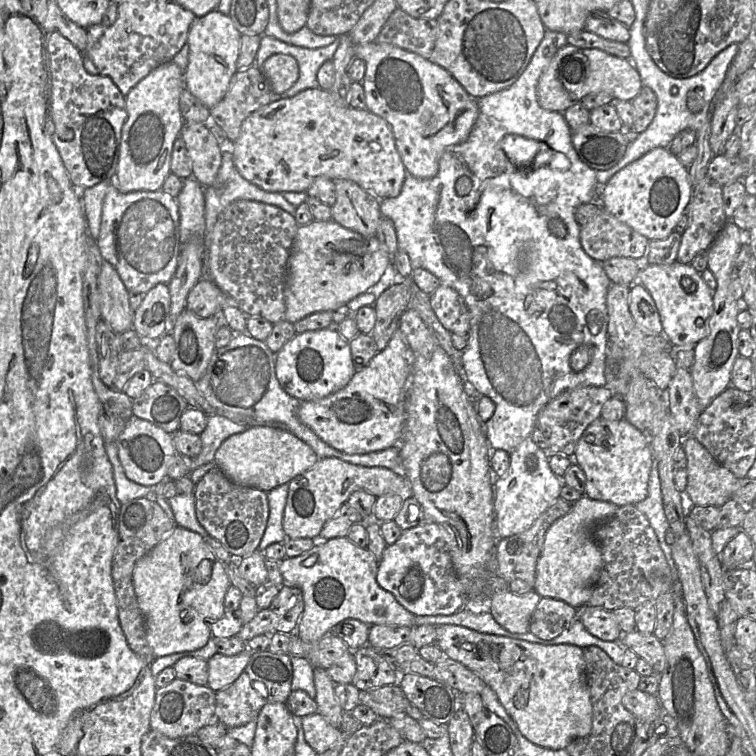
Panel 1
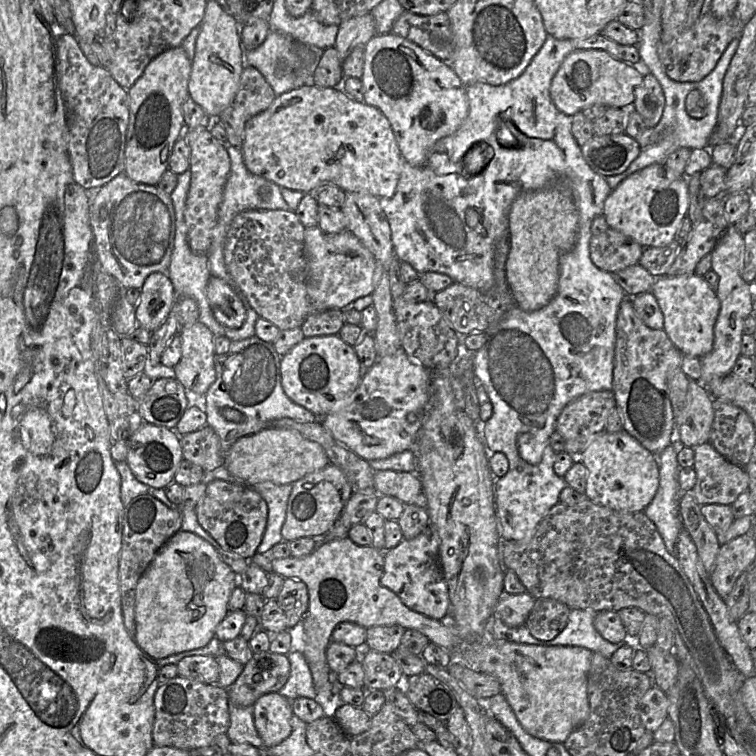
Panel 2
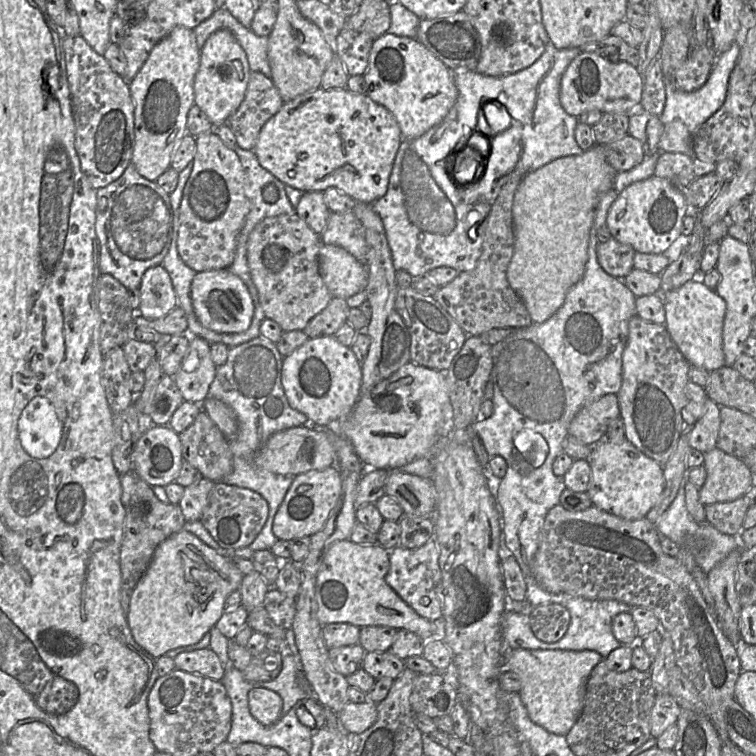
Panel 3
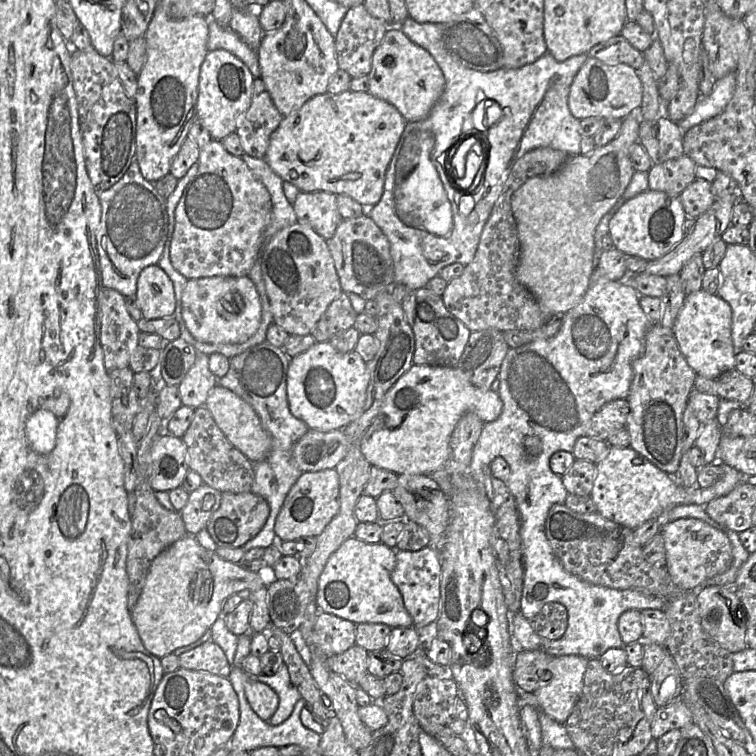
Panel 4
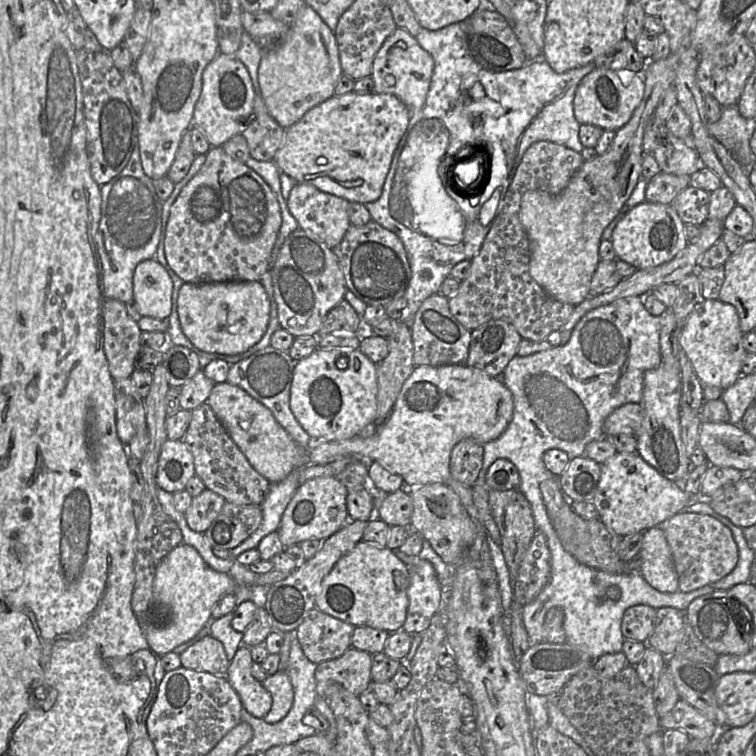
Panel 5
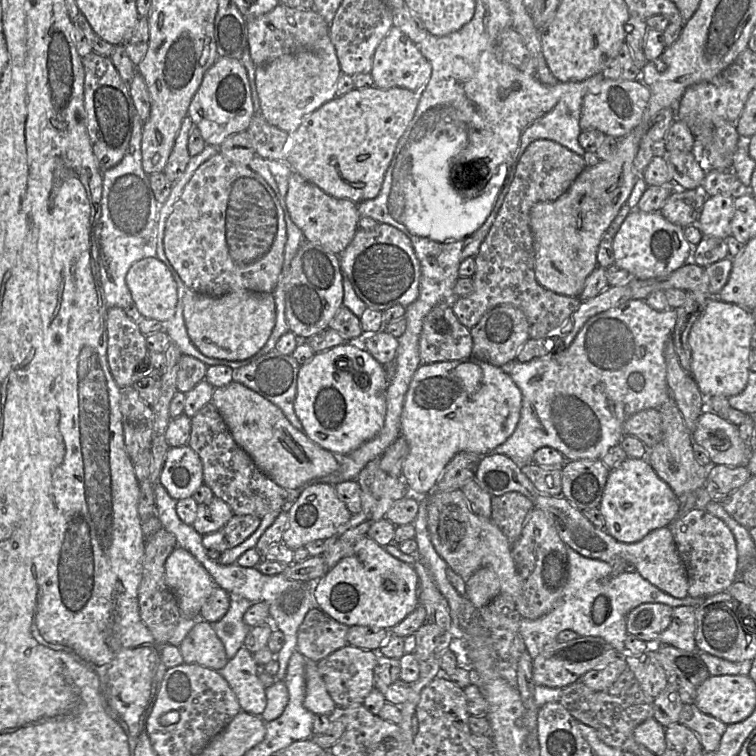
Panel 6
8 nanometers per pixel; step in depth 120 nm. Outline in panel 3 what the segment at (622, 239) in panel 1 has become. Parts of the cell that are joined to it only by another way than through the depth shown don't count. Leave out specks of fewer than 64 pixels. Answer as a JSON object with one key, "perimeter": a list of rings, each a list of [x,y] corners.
{"perimeter":[[[613,237],[606,242],[599,242],[596,247],[600,266],[607,274],[618,279],[625,278],[634,268],[635,253],[630,245],[620,243]]]}

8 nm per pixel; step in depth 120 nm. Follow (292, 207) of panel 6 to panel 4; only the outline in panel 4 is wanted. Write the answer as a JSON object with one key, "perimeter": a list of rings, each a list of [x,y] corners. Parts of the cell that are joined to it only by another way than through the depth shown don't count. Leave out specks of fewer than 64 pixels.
{"perimeter":[[[325,191],[299,192],[292,205],[298,222],[310,225],[324,239],[331,239],[343,220],[336,196]]]}

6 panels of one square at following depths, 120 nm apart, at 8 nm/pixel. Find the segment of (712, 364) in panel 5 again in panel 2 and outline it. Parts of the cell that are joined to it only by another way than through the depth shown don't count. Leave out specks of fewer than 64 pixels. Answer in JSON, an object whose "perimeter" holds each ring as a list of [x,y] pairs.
{"perimeter":[[[696,273],[657,277],[651,291],[664,316],[664,331],[684,355],[703,357],[714,343],[714,326],[720,311],[720,300],[703,276]]]}

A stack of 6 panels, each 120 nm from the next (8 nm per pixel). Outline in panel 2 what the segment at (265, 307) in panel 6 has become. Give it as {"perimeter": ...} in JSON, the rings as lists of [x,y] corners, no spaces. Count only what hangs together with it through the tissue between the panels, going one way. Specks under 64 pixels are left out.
{"perimeter":[[[211,275],[206,294],[213,316],[220,324],[233,329],[243,325],[247,317],[246,309],[225,280]]]}

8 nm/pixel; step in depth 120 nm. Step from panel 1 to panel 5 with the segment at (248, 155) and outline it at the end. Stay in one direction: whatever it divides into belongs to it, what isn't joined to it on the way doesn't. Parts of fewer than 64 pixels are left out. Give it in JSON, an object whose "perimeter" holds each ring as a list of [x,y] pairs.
{"perimeter":[[[351,91],[334,95],[311,108],[298,122],[286,129],[284,142],[273,161],[282,173],[296,183],[314,186],[349,202],[374,202],[381,196],[394,153],[408,128],[411,114],[409,108],[392,94]]]}

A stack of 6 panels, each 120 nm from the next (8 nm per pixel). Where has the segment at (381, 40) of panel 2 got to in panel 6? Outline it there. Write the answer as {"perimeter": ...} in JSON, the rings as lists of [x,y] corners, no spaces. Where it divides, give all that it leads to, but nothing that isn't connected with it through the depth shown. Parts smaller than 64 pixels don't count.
{"perimeter":[[[393,25],[376,48],[371,75],[374,80],[374,86],[378,88],[402,87],[419,92],[428,82],[431,71],[431,64],[420,52],[418,45],[397,26]]]}

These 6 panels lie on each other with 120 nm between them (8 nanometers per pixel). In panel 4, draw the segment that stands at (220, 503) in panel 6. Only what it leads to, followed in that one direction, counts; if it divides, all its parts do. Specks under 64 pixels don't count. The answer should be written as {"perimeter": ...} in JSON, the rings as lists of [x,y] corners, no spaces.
{"perimeter":[[[204,483],[189,493],[186,505],[179,512],[187,535],[194,536],[206,529],[210,517],[220,507],[221,495],[221,492]]]}

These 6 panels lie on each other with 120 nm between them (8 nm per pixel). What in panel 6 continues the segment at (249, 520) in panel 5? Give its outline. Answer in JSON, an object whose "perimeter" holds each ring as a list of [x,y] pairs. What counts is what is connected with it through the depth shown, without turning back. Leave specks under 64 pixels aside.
{"perimeter":[[[233,515],[218,531],[202,536],[202,543],[208,549],[220,553],[231,549],[253,534],[259,527],[261,519],[253,515]]]}

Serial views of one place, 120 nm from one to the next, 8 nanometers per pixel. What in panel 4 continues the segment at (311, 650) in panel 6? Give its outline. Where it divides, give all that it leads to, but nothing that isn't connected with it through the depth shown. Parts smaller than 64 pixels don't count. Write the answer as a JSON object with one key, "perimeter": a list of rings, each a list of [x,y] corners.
{"perimeter":[[[319,611],[312,632],[312,645],[326,656],[341,654],[356,645],[356,625],[334,614]]]}

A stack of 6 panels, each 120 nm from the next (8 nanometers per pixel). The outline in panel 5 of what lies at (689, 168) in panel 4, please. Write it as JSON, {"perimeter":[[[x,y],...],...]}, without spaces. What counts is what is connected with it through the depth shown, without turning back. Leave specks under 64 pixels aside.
{"perimeter":[[[660,172],[648,180],[645,201],[671,204],[674,198],[690,185],[691,176]]]}

